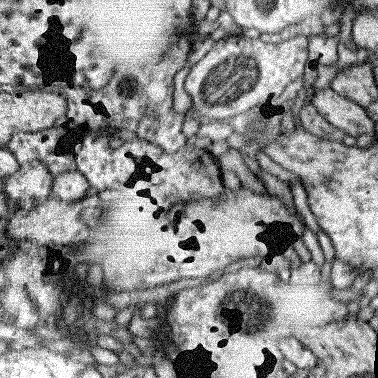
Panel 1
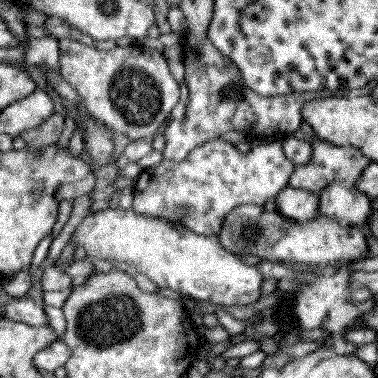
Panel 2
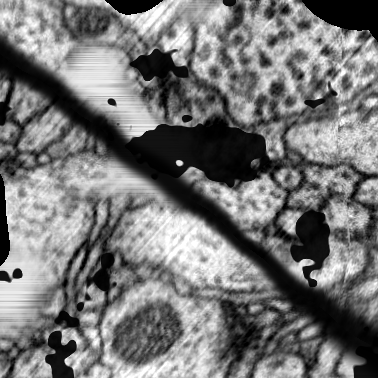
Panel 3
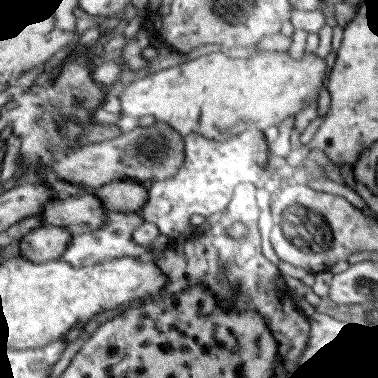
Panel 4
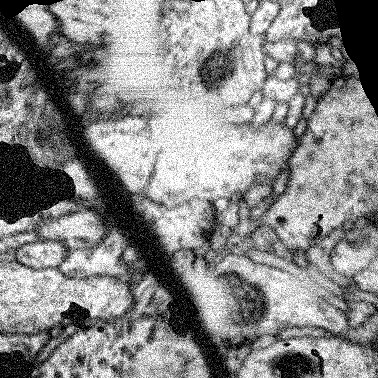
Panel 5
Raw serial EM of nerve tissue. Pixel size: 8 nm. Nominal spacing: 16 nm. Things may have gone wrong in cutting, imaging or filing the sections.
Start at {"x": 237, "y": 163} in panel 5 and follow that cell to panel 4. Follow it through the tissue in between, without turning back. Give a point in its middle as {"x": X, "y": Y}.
{"x": 217, "y": 98}

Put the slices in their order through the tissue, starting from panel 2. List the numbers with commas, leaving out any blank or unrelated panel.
2, 3, 1, 4, 5

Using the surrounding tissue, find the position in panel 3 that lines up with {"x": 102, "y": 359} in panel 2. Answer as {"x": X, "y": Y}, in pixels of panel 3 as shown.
{"x": 142, "y": 375}

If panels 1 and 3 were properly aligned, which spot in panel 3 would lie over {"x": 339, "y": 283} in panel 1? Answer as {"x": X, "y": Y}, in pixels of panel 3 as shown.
{"x": 54, "y": 310}

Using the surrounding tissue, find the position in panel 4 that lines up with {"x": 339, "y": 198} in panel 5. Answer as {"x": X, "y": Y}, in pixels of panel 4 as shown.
{"x": 375, "y": 112}

